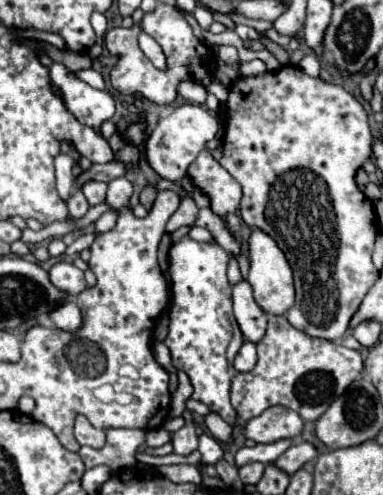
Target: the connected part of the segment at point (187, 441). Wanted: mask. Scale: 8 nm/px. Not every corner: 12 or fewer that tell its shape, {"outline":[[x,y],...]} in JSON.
{"outline":[[185,408],[185,426],[173,434],[175,454],[197,450],[193,412]]}

